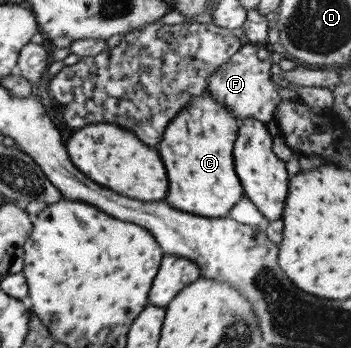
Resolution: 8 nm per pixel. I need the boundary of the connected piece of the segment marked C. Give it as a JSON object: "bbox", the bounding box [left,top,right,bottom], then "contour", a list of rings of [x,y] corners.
{"bbox":[158,91,243,218],"contour":[[[208,91],[192,97],[174,118],[166,125],[162,140],[158,144],[158,154],[166,168],[168,176],[168,194],[166,202],[176,206],[176,210],[200,215],[206,218],[224,218],[235,202],[243,196],[241,182],[233,167],[233,142],[238,130],[237,118],[221,103],[208,94]]]}

